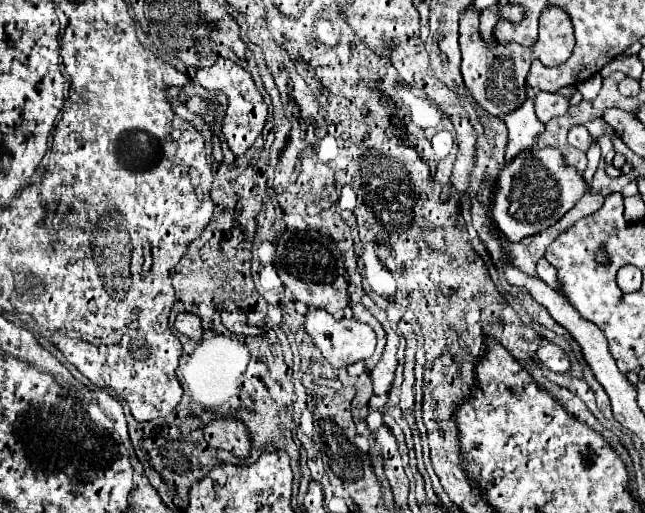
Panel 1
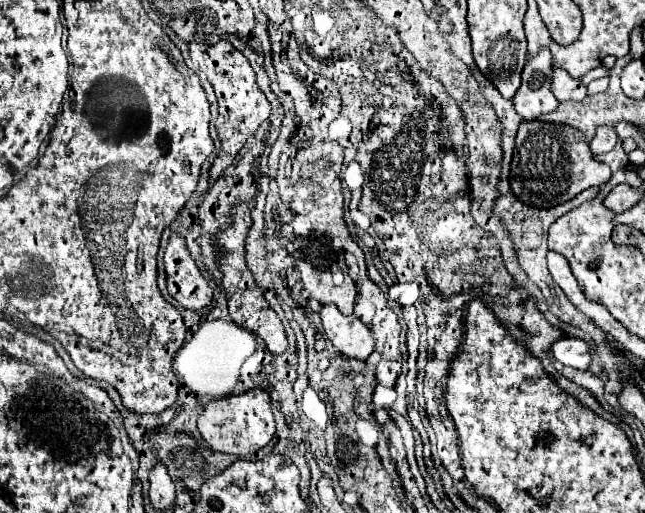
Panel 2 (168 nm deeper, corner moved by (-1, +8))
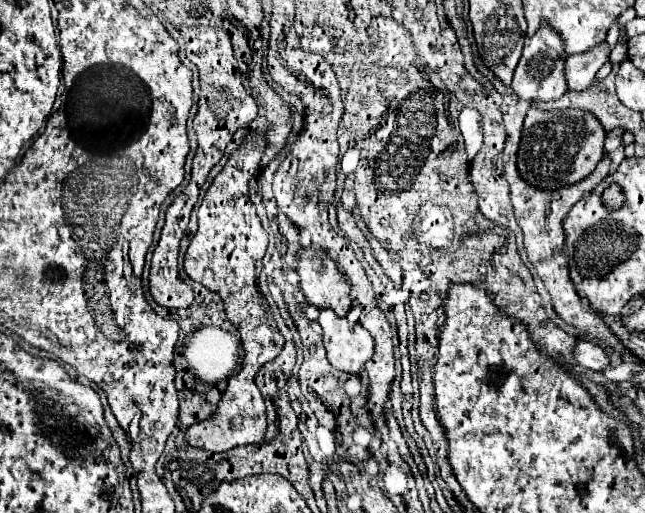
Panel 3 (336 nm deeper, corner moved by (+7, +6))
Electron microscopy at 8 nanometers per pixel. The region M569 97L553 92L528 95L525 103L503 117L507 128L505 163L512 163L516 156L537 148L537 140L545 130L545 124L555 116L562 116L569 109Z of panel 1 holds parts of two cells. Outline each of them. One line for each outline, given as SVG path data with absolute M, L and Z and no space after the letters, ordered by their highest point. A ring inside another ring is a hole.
M538 92L532 96L534 113L542 125L545 125L555 116L565 114L570 105L569 97L560 96L553 92Z
M528 95L520 108L504 116L503 122L507 128L505 163L512 163L516 156L537 148L538 136L543 134L545 125L539 122L534 113L532 96Z

